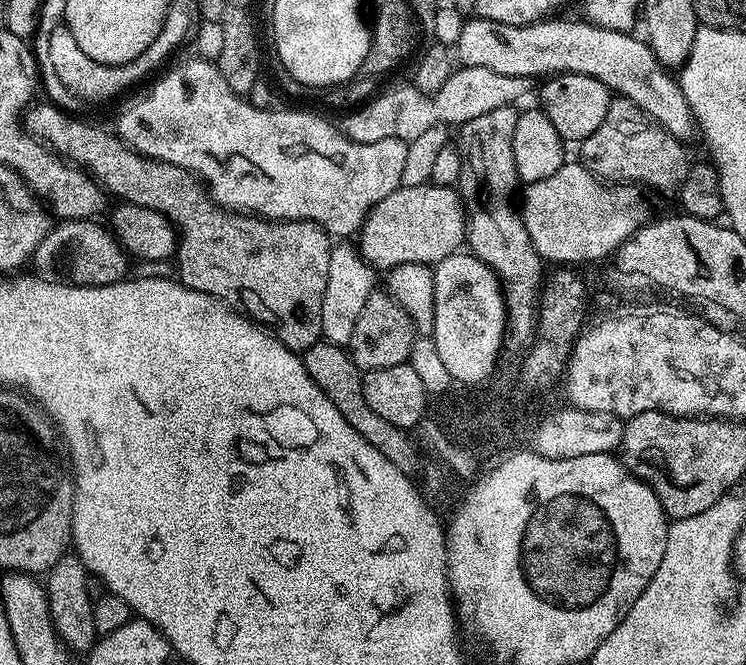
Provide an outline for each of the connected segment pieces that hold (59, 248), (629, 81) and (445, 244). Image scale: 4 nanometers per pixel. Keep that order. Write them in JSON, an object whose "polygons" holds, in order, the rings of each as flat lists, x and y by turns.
{"polygons":[[[95,219,65,220,57,225,57,228,56,225,49,227,46,238,42,238,34,257,35,263,52,264,65,252,68,255,67,279,85,288,113,284,129,275,130,257,105,225,103,228]],[[468,18,454,45,454,56,466,68,485,68,494,74,547,78,562,72,598,78,617,97,634,102,644,113,663,126,670,135,688,142,697,135,696,119,680,89,679,79,654,58,652,49,636,34,606,30,583,18,545,18,537,24,506,26,502,22]],[[434,183,422,186,397,187,394,191,376,203,361,225,358,233,358,251,365,263,375,269,389,270,404,263,420,263,434,266,446,257,459,251,467,237,467,213,456,188,438,187]]]}

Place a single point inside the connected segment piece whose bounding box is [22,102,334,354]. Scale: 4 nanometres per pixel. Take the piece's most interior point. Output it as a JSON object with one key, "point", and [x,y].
{"point":[274,271]}

